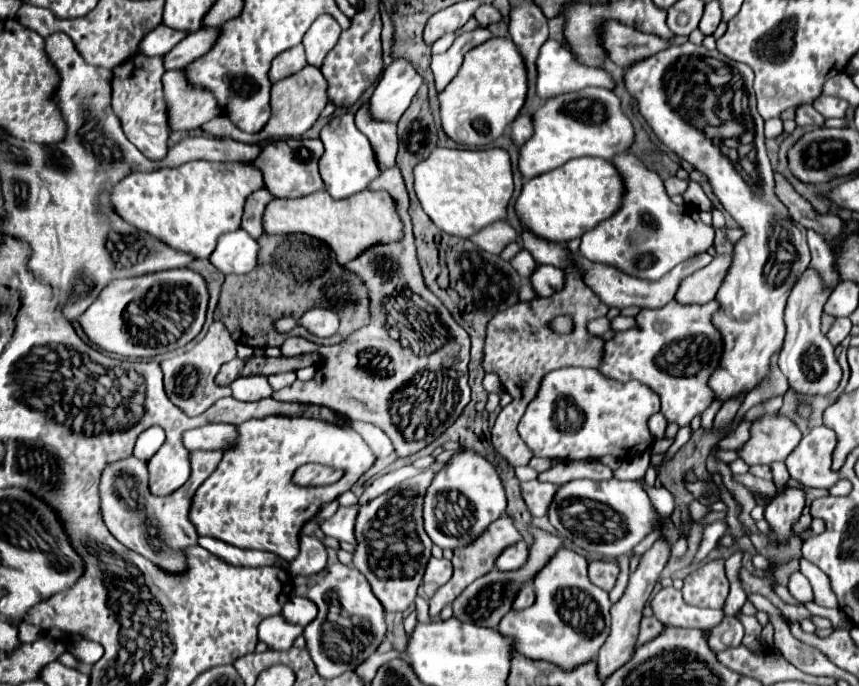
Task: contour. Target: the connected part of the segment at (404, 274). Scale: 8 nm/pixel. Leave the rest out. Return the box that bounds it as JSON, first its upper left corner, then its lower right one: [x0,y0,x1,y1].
[272,165,470,457]

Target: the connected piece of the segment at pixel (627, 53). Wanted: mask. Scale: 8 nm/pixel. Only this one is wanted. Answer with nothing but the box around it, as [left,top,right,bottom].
[602,21,686,69]

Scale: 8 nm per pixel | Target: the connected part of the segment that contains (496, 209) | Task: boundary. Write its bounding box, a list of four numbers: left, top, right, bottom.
[414,147,514,239]

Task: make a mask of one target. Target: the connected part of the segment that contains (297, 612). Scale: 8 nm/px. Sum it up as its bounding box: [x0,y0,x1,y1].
[282,597,318,627]

